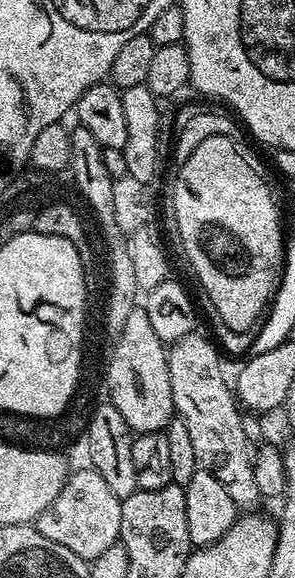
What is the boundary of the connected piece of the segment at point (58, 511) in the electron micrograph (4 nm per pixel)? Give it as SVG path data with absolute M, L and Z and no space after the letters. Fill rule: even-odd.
M84 466L80 472L72 471L68 475L67 484L61 494L57 494L55 501L39 515L33 527L45 534L49 542L58 542L89 562L119 540L121 500L113 494L113 490L109 490L101 474L97 474L90 466Z

